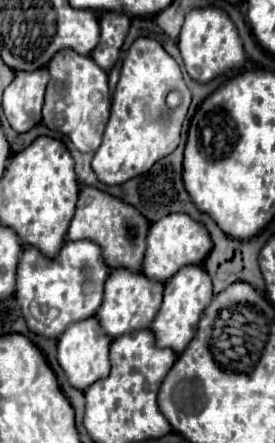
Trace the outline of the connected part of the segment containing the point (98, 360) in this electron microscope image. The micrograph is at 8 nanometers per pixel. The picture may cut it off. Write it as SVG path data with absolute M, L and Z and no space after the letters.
M96 317L84 319L82 323L72 323L58 339L58 363L64 369L68 383L74 389L84 391L90 385L94 385L98 379L106 379L106 375L110 373L108 349L110 349L110 337L102 331Z

